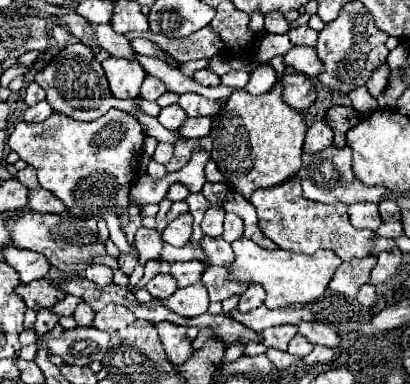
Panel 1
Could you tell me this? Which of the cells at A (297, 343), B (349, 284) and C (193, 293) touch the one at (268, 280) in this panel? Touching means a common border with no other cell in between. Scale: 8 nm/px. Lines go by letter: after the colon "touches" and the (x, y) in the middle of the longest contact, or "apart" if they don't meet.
A: apart
B: touches (333, 275)
C: apart

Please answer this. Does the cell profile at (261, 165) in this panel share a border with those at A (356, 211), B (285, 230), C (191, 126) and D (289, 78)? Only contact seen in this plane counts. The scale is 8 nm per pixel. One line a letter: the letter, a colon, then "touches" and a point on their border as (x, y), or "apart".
A: apart
B: touches (270, 186)
C: touches (211, 126)
D: touches (282, 93)

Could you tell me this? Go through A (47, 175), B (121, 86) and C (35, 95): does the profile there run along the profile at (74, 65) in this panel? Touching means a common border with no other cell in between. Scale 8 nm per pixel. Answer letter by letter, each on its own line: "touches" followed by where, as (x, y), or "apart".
A: touches (96, 118)
B: touches (109, 87)
C: touches (41, 88)

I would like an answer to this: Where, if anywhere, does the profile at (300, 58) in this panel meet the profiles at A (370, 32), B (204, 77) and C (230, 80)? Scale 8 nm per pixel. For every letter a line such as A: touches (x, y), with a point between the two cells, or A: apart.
A: touches (322, 61)
B: apart
C: apart

